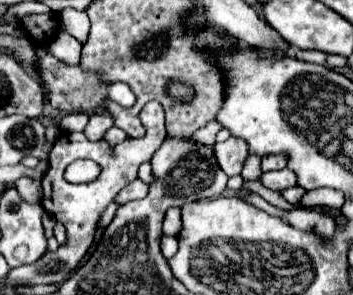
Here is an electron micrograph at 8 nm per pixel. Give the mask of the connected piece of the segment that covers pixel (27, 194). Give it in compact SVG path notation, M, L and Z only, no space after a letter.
M20 178L16 182L18 186L18 192L22 192L22 198L30 204L36 204L42 200L42 186L38 184L38 180L34 178Z

